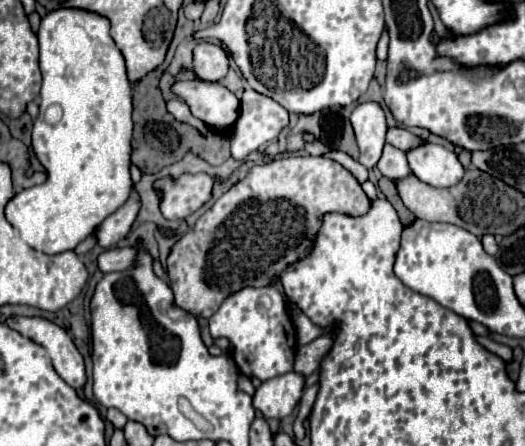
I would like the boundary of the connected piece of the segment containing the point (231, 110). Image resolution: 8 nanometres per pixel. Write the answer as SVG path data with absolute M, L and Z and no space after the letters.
M175 81L171 91L175 97L183 99L191 113L205 121L213 131L227 133L239 115L239 99L221 83Z

